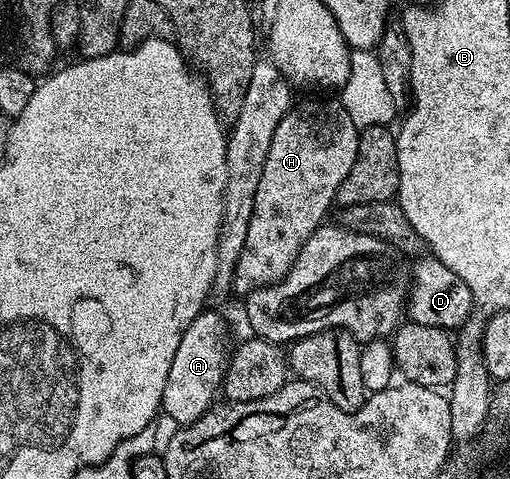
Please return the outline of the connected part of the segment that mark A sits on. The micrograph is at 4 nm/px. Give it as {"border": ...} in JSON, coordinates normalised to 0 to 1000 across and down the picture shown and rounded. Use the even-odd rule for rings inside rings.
{"border":[[[400,645],[369,678],[369,689],[361,691],[339,741],[329,793],[322,804],[322,825],[316,827],[320,864],[325,862],[351,889],[369,887],[396,871],[433,810],[449,739],[451,722],[447,724],[437,666],[424,651]]]}

